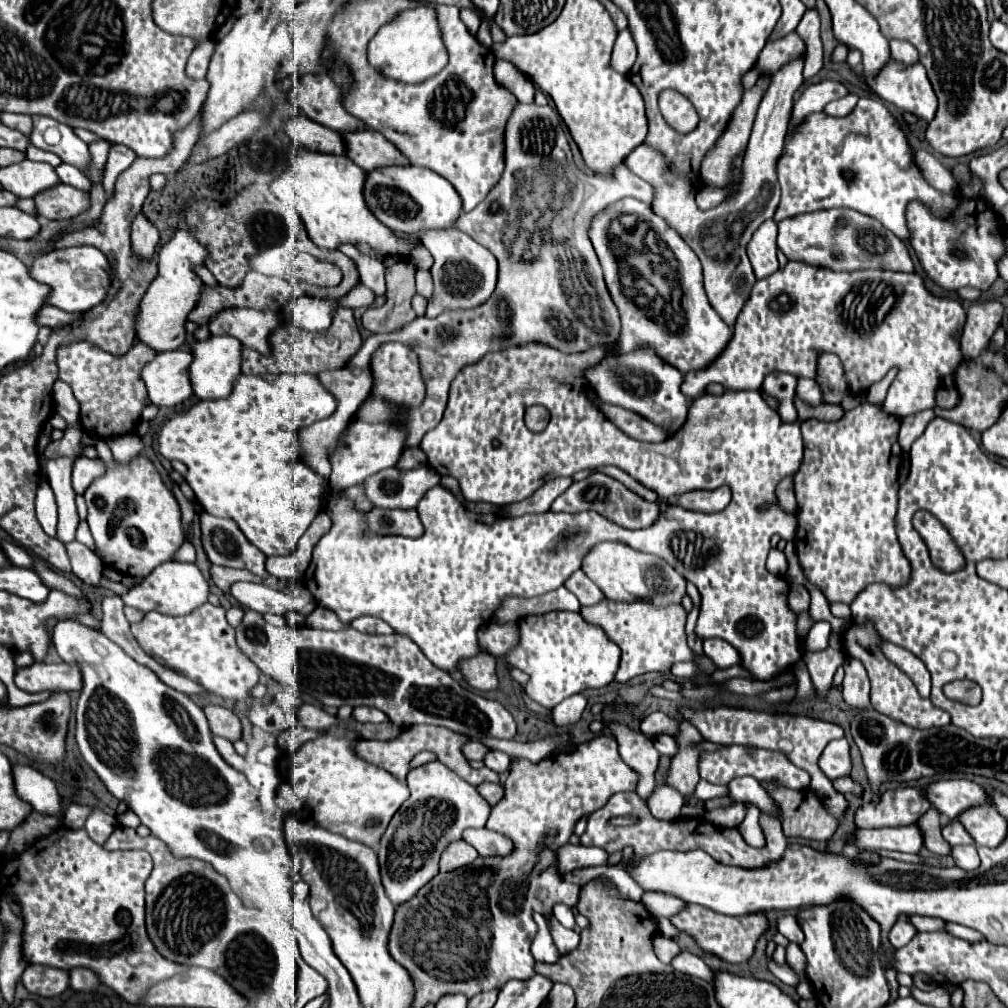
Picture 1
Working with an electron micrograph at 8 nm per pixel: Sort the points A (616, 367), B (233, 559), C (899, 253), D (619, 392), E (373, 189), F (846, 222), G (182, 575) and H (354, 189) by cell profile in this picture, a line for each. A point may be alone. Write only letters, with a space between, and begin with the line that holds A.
A D
B
C F
E
G
H

